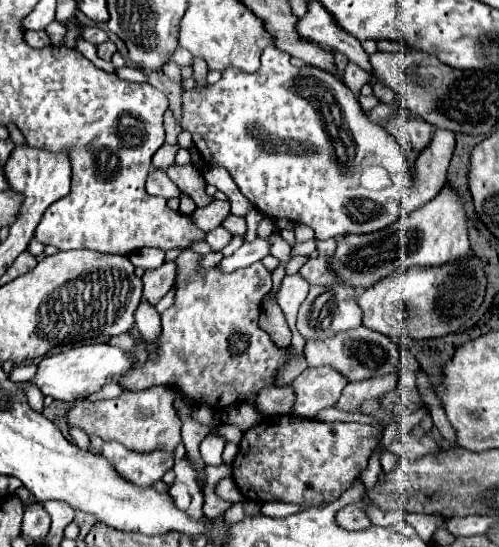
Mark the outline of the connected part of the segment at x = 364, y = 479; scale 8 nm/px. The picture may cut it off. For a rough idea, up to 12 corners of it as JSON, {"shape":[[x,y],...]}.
{"shape":[[377,445],[367,468],[359,475],[366,489],[373,488],[383,472]]}

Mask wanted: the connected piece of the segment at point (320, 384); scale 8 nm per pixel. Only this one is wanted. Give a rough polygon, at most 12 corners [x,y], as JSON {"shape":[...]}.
{"shape":[[328,366],[292,382],[292,412],[314,418],[338,402],[348,380]]}

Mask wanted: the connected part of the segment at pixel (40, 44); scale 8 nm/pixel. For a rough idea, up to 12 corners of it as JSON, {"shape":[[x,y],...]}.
{"shape":[[44,30],[26,32],[24,42],[32,48],[50,46]]}

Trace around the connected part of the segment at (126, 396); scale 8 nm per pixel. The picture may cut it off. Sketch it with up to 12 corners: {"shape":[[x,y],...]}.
{"shape":[[168,386],[76,402],[68,424],[132,450],[174,450]]}

